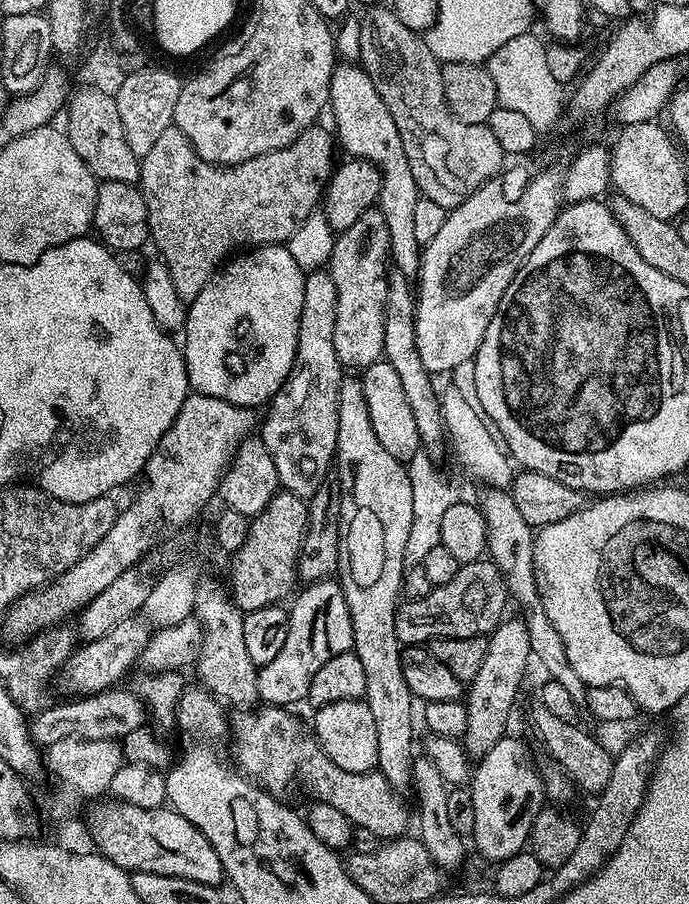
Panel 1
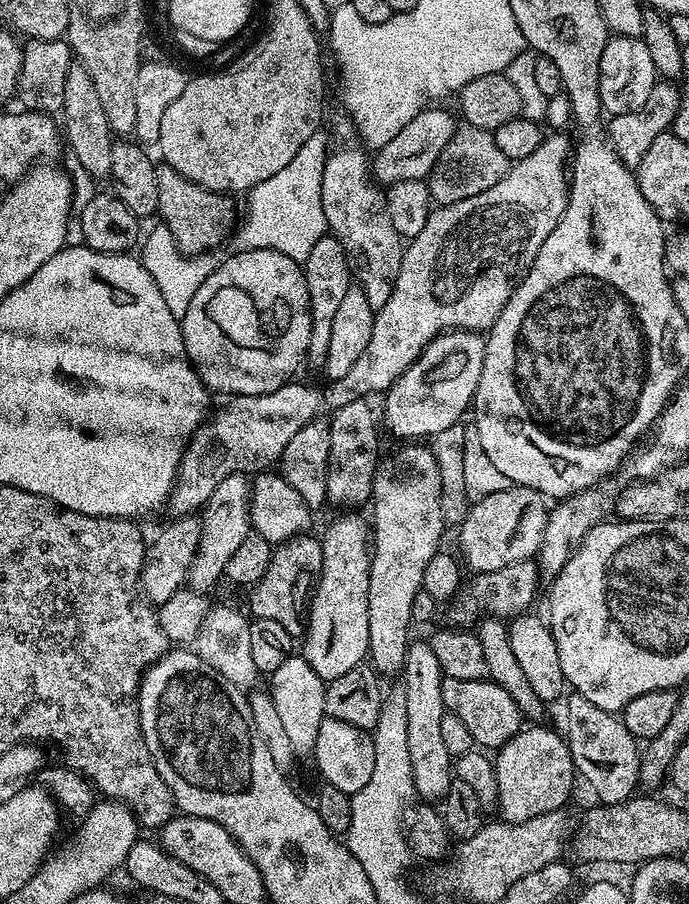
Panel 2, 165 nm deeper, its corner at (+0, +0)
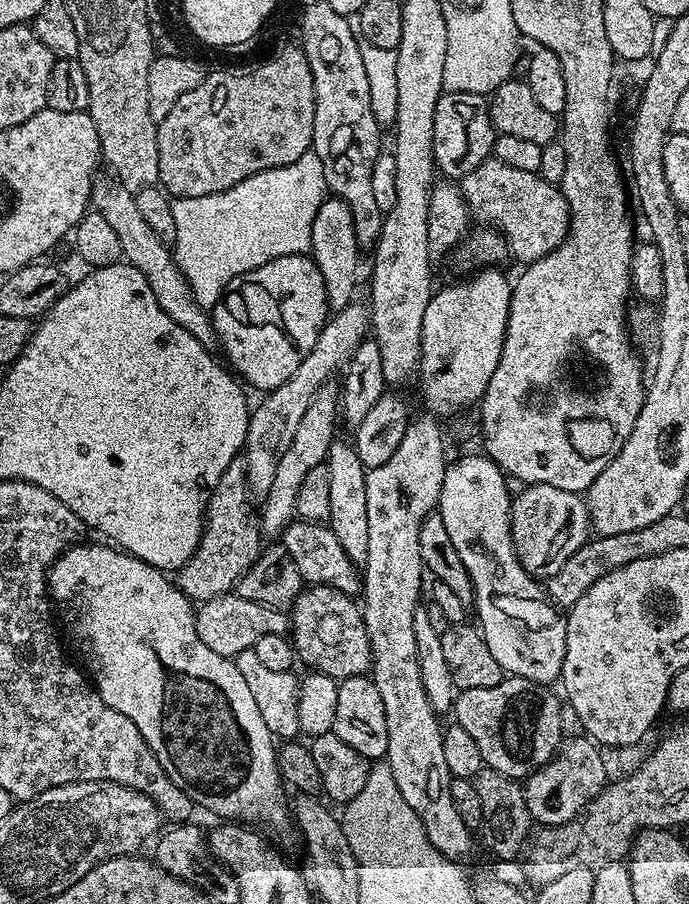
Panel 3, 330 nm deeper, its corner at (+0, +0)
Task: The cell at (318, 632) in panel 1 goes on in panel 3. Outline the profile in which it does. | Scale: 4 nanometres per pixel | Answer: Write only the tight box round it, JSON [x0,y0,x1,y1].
[326,439,370,566]

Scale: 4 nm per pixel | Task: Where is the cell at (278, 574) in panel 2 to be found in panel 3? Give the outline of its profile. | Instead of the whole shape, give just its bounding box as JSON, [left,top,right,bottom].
[290,584,371,682]

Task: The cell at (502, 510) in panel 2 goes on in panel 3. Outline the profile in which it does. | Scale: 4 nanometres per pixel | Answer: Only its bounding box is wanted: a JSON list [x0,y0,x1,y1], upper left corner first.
[512,484,588,578]

